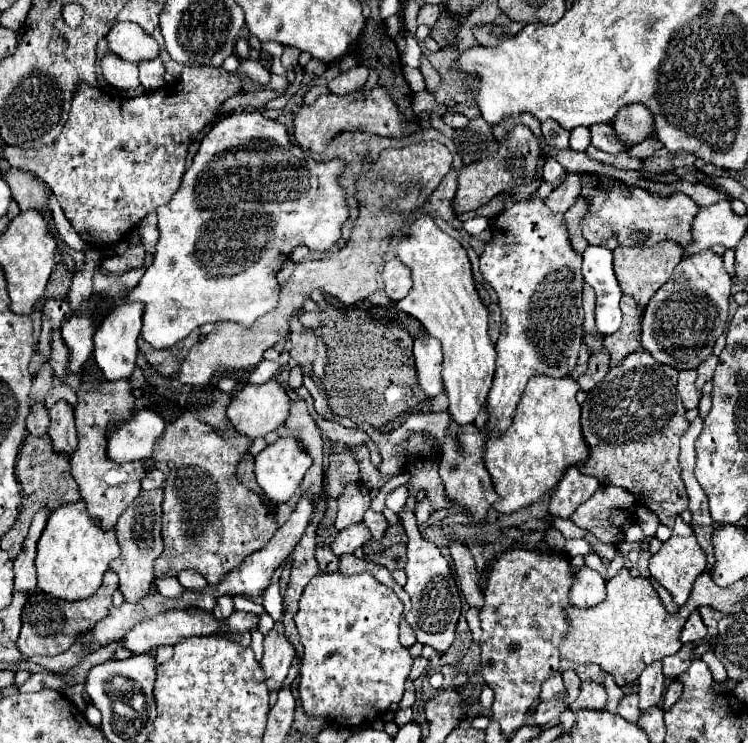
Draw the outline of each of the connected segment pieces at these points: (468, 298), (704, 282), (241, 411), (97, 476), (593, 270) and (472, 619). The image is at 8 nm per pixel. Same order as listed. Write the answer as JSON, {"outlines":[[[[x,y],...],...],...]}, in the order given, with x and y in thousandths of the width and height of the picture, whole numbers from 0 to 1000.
{"outlines":[[[[574,289],[560,292],[549,308],[549,314],[544,319],[536,319],[533,330],[531,330],[531,346],[547,357],[549,367],[552,367],[552,389],[547,392],[547,397],[541,402],[536,402],[531,408],[531,413],[536,419],[541,419],[544,424],[560,429],[560,435],[571,443],[574,451],[584,454],[592,464],[592,518],[595,518],[595,529],[600,534],[600,559],[611,572],[627,572],[635,567],[635,561],[640,559],[643,548],[648,545],[651,529],[656,524],[656,513],[659,513],[659,502],[662,502],[662,464],[656,462],[654,454],[654,416],[646,410],[638,389],[635,389],[635,378],[632,378],[632,367],[630,367],[630,354],[627,346],[622,341],[622,335],[595,311],[590,311],[582,297]]],[[[937,338],[913,349],[894,376],[865,408],[860,421],[860,467],[876,486],[913,497],[932,497],[953,475],[959,454],[969,445],[975,427],[979,374],[967,359],[967,349],[953,338]]],[[[362,510],[352,518],[336,518],[336,515],[328,518],[311,534],[311,540],[303,550],[303,561],[322,585],[330,585],[333,591],[354,588],[360,580],[368,580],[373,572],[378,572],[386,561],[386,534],[381,529],[381,521],[373,518],[368,510]]],[[[119,489],[114,497],[114,518],[103,526],[103,548],[100,548],[100,572],[106,583],[106,602],[95,612],[95,637],[106,653],[108,672],[116,677],[116,690],[127,699],[138,712],[151,712],[162,690],[175,680],[175,674],[189,661],[189,647],[197,639],[189,620],[178,623],[154,623],[143,618],[143,575],[175,561],[180,550],[180,534],[172,526],[170,513],[154,513],[151,518],[140,518],[135,513],[135,502],[130,502],[130,491]]],[[[787,330],[779,338],[777,367],[779,367],[779,376],[795,389],[798,445],[803,451],[822,448],[830,437],[830,416],[828,416],[830,392],[820,367],[820,341],[809,332]]],[[[627,820],[624,822],[624,838],[627,838],[627,847],[632,852],[632,863],[640,865],[640,857],[643,857],[643,844],[640,844],[640,825],[635,820]]]]}

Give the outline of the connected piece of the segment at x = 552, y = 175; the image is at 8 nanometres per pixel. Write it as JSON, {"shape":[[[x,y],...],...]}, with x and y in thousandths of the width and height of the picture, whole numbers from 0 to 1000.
{"shape":[[[731,214],[726,222],[726,244],[745,249],[745,244],[755,236],[755,227],[747,222],[745,214]]]}

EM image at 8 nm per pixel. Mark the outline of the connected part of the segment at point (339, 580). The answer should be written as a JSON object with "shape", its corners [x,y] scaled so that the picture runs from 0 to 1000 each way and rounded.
{"shape":[[[426,771],[413,782],[394,828],[394,841],[408,871],[400,911],[400,935],[408,960],[437,965],[445,976],[480,978],[512,968],[520,949],[536,943],[539,922],[552,895],[547,873],[533,865],[536,822],[539,812],[531,801],[520,790],[504,785],[496,771]]]}

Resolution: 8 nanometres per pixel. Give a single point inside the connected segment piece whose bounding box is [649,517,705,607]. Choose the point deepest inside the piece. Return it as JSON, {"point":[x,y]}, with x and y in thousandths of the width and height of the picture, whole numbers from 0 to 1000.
{"point":[909,755]}

